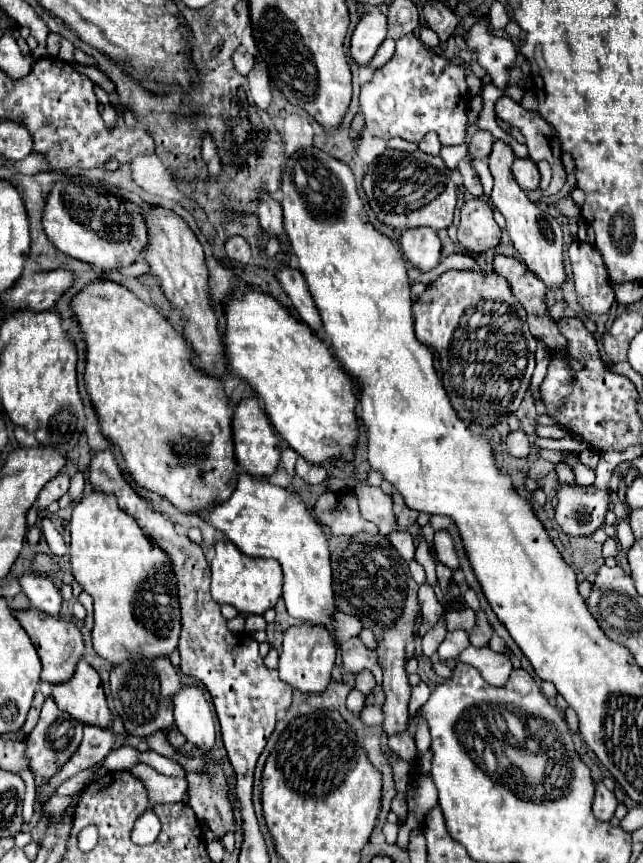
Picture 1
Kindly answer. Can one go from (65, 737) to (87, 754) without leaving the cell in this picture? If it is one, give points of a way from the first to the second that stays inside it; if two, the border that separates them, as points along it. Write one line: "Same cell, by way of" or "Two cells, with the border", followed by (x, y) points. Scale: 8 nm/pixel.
Two cells, with the border (44, 787), (74, 757), (84, 736), (84, 725)

